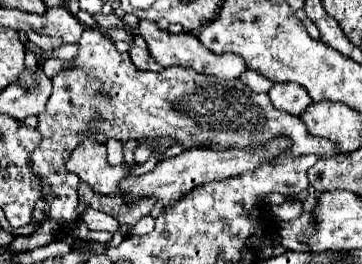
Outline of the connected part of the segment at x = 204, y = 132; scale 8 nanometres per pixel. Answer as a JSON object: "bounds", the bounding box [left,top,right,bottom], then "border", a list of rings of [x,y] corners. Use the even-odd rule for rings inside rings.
{"bounds":[31,28,341,226],"border":[[[85,28],[79,44],[79,56],[71,62],[71,68],[65,72],[59,72],[53,76],[53,94],[45,106],[45,110],[37,116],[39,120],[39,134],[43,136],[41,144],[31,152],[31,174],[41,180],[41,194],[43,200],[49,204],[49,218],[53,218],[61,226],[73,226],[81,220],[77,206],[77,176],[65,172],[65,160],[69,158],[69,152],[81,142],[81,128],[85,128],[87,120],[87,108],[97,108],[97,112],[105,112],[105,124],[101,124],[101,136],[95,136],[97,142],[107,144],[107,140],[115,138],[127,144],[129,140],[143,142],[147,140],[149,146],[157,146],[159,138],[173,138],[177,140],[185,150],[187,148],[209,148],[209,150],[221,150],[221,148],[249,148],[249,146],[265,146],[275,138],[289,138],[291,146],[273,158],[273,164],[281,164],[285,158],[299,158],[305,154],[315,154],[317,158],[335,158],[341,156],[335,144],[329,144],[329,140],[321,140],[317,136],[309,136],[303,120],[299,116],[293,116],[289,112],[277,110],[267,94],[253,92],[247,84],[241,80],[221,80],[217,76],[201,74],[191,68],[165,68],[163,72],[143,72],[133,66],[129,54],[121,54],[115,44],[101,34],[97,28]],[[105,90],[113,100],[97,100],[95,92]]]}

